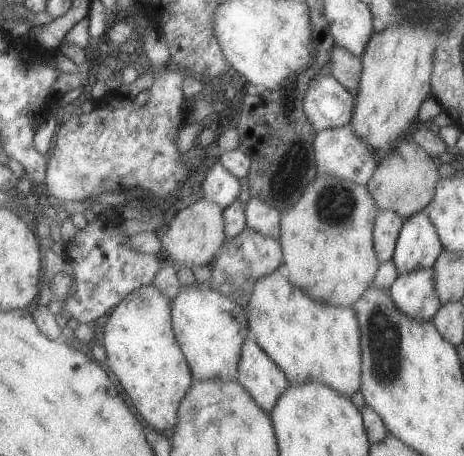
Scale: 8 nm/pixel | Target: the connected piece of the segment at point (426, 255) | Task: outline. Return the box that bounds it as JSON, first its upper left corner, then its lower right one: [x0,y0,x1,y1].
[392,210,443,275]

